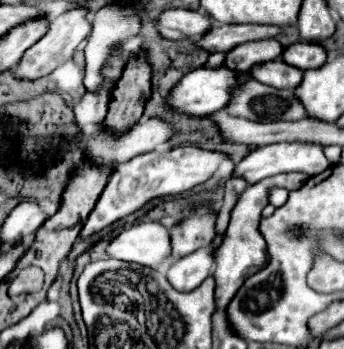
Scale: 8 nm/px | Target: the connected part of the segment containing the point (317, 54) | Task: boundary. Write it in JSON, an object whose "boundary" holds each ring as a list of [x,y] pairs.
{"boundary":[[[298,42],[298,44],[286,46],[280,60],[300,70],[312,70],[312,68],[320,68],[326,62],[326,52],[318,44]]]}

